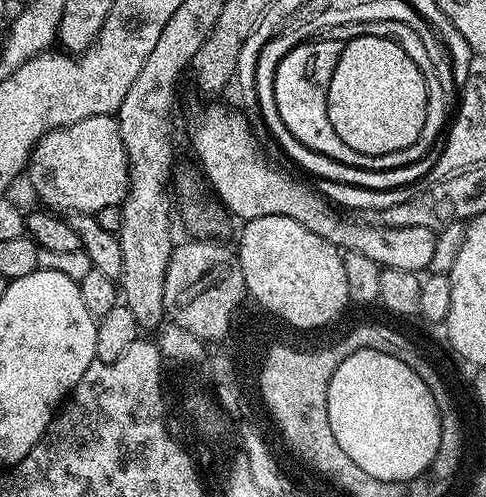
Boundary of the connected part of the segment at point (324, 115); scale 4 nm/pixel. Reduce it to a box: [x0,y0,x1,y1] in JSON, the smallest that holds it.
[276,38,432,172]

